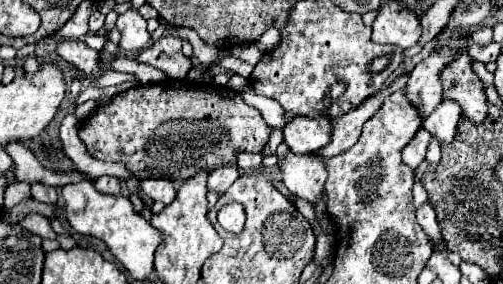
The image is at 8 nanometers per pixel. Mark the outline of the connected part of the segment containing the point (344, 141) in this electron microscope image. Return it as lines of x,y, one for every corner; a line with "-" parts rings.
407,74
395,78
389,88
381,90
381,94
377,94
377,96
373,96
373,98
367,98
365,104
357,106
357,110
351,110
349,114
341,116
341,118
333,118
333,120
331,120
331,122
333,122
333,140
329,142
329,146
323,146
323,148
317,150
317,152
319,152
319,154
325,154
325,158
331,158
331,156
335,156
335,154
341,154
341,152
349,150
349,148
357,142
357,138
361,136
363,124
381,108
381,104
385,102
387,94
393,92
393,90
399,90
401,86
405,86
407,80
409,80

